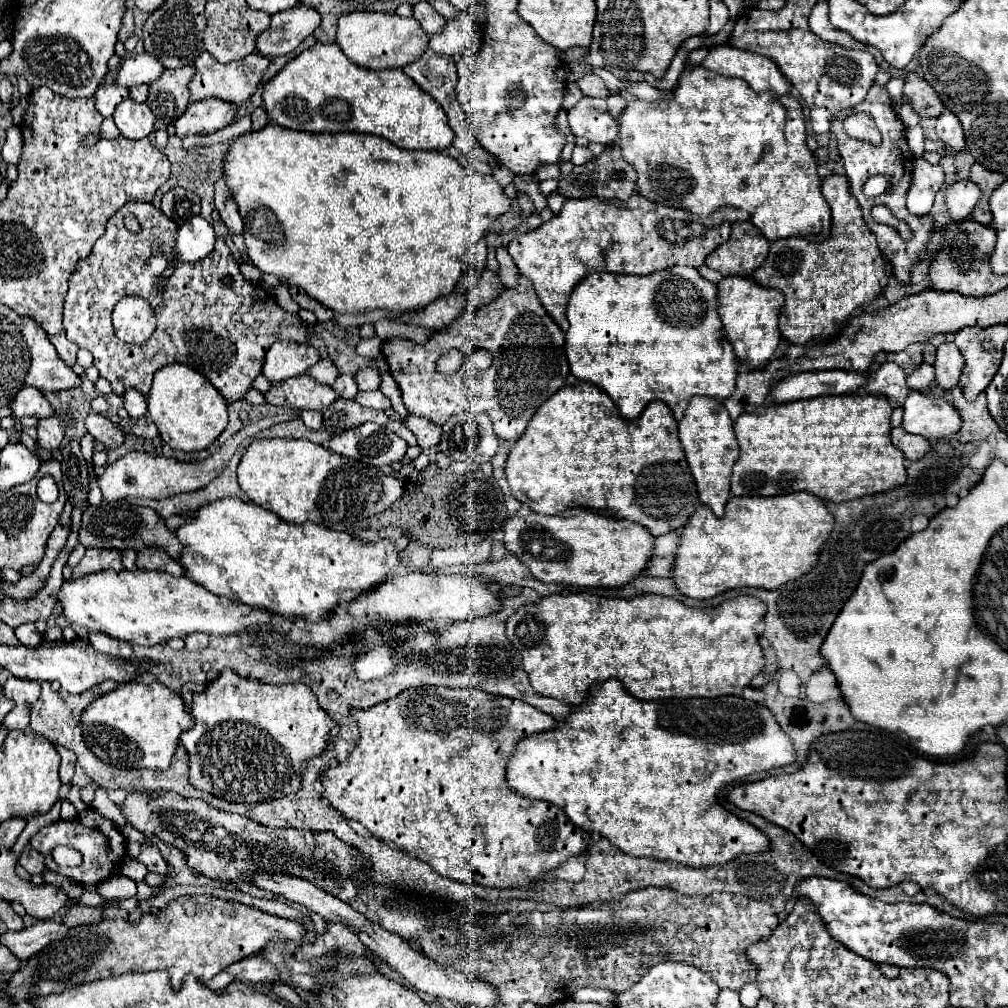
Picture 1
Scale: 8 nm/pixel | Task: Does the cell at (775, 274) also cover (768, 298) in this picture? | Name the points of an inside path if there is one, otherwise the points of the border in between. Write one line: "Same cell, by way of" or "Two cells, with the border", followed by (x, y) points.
Two cells, with the border (751, 277), (758, 284), (768, 288), (775, 288), (784, 294), (785, 306), (781, 309), (781, 316), (779, 317), (779, 329), (782, 339)

